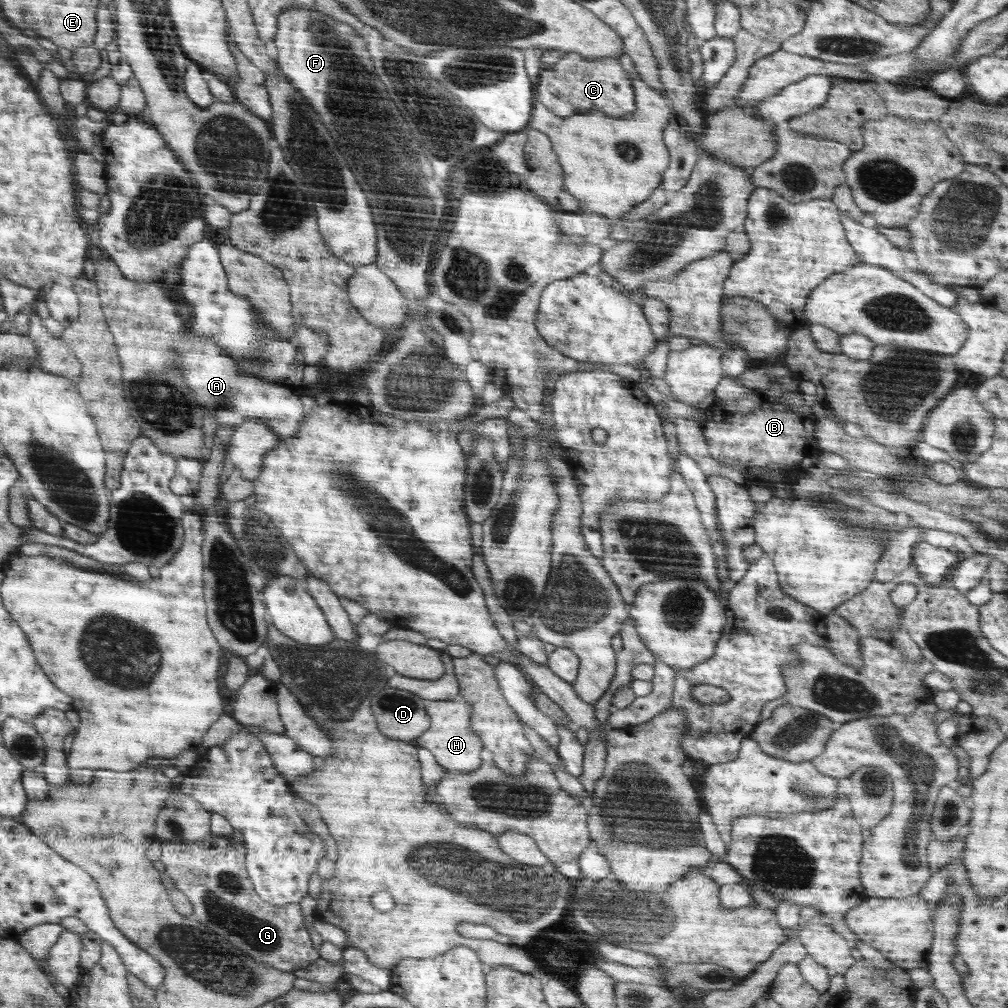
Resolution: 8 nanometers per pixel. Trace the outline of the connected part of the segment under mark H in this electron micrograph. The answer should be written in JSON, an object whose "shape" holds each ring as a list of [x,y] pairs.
{"shape":[[[462,696],[458,699],[445,701],[428,701],[426,709],[431,718],[431,726],[413,742],[416,746],[428,749],[435,756],[436,762],[443,767],[446,773],[470,773],[482,766],[482,741],[472,730],[471,704]]]}

